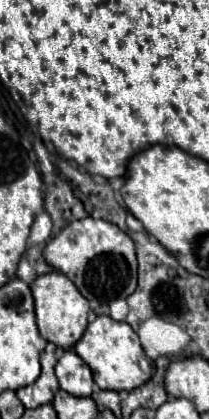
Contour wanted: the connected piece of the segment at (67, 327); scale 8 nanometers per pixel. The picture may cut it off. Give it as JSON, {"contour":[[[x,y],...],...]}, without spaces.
{"contour":[[[51,271],[51,273],[39,275],[31,283],[31,293],[35,299],[35,313],[37,313],[37,325],[39,325],[41,335],[51,343],[71,349],[81,339],[81,335],[87,327],[89,301],[79,293],[79,289],[61,271]]]}

